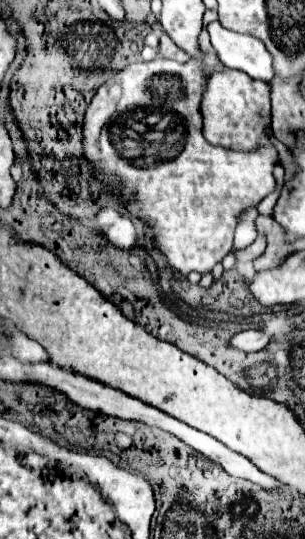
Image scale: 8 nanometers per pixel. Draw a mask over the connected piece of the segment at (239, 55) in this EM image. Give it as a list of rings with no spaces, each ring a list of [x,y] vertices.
[[[217,20],[207,26],[211,44],[217,50],[219,60],[227,68],[241,70],[253,80],[273,78],[273,60],[267,48],[253,36],[225,30]]]

